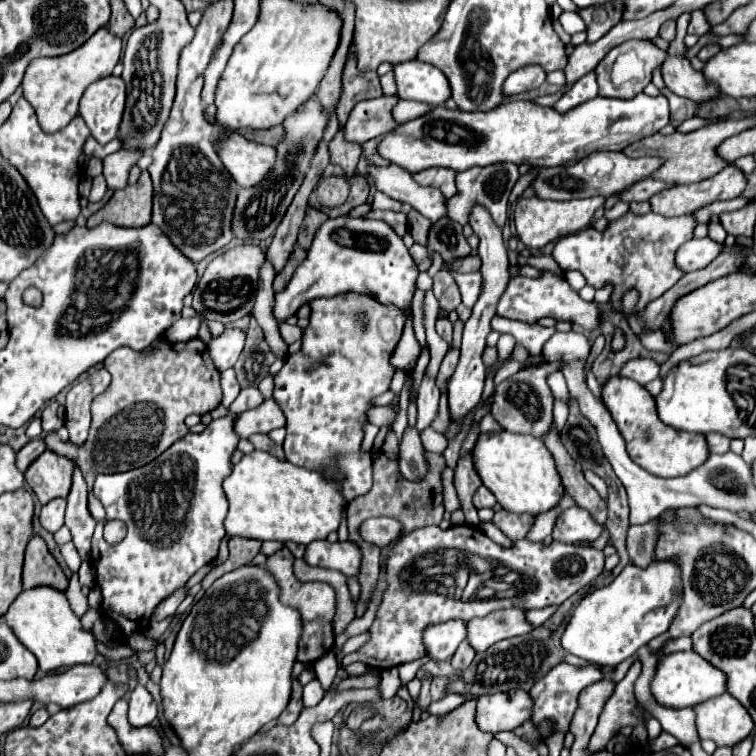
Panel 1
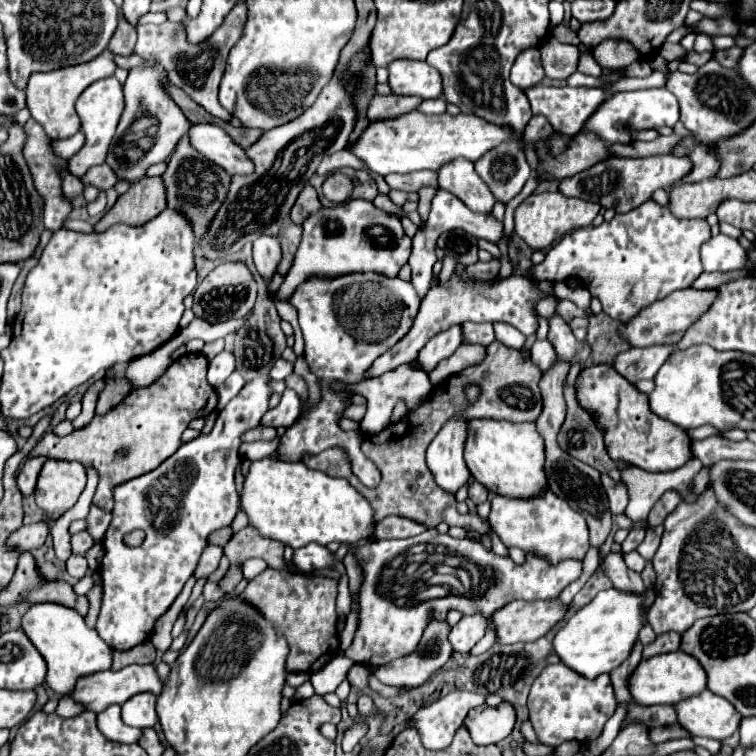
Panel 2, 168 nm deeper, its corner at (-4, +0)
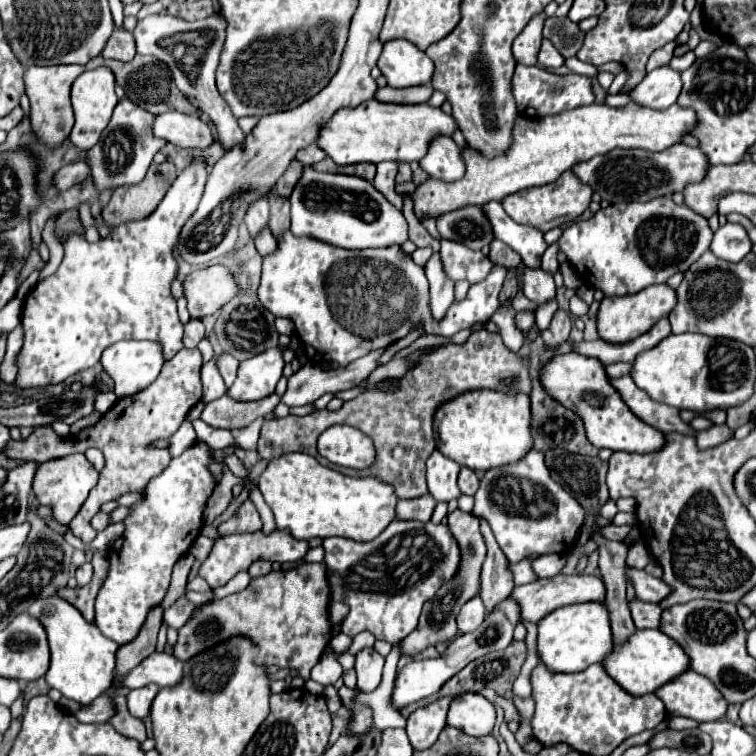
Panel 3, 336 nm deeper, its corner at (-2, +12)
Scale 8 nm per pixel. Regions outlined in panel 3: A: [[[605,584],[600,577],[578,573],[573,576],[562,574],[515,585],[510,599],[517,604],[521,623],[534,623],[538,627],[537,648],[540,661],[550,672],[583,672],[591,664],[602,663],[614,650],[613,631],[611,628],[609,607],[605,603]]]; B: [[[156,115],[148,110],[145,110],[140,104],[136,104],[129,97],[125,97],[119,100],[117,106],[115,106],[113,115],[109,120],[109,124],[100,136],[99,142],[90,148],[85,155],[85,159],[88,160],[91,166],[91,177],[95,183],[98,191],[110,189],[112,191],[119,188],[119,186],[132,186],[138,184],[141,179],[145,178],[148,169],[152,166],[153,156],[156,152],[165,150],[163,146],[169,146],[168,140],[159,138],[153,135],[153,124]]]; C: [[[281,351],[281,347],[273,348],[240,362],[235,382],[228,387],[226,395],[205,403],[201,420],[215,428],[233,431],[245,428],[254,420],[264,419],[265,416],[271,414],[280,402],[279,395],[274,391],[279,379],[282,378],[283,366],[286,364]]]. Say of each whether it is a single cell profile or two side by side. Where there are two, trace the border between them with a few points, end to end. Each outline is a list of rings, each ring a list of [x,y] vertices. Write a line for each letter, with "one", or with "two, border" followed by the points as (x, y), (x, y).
A: two, border (603, 601), (590, 600), (562, 605), (545, 615), (536, 625)
B: one
C: two, border (274, 393), (248, 402), (236, 401), (225, 396)

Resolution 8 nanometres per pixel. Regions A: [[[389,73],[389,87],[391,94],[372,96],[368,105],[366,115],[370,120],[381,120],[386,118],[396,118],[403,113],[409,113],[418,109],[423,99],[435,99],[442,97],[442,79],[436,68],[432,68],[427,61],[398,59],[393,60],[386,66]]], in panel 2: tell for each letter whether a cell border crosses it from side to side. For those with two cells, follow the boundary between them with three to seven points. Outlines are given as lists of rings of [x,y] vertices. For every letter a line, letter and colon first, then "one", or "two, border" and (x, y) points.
A: two, border (391, 93), (418, 95), (424, 98)

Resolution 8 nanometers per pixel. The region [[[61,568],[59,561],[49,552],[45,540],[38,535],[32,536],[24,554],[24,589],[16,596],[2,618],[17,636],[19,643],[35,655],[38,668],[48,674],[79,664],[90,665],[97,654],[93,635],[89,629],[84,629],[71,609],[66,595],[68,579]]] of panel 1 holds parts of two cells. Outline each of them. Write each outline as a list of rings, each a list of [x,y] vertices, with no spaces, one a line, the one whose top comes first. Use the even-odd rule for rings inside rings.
[[[34,535],[29,540],[24,554],[22,584],[24,589],[47,585],[66,593],[68,579],[59,561],[49,552],[49,547],[41,536]]]
[[[42,585],[23,589],[2,620],[10,626],[19,643],[35,655],[38,668],[45,673],[50,674],[79,664],[90,665],[96,658],[96,641],[93,635],[89,629],[84,629],[80,619],[73,613],[66,593],[57,588]]]

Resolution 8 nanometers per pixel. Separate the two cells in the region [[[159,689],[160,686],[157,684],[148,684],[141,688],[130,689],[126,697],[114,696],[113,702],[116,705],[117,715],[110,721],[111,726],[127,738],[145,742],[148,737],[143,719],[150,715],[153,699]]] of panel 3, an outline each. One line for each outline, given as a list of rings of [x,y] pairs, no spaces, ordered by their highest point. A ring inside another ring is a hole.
[[[157,684],[130,689],[126,696],[126,705],[130,714],[138,719],[144,719],[147,715],[150,715],[153,699],[155,699],[159,689],[160,686],[157,686]]]
[[[114,696],[113,702],[115,702],[117,715],[113,716],[110,721],[111,726],[119,732],[119,734],[123,734],[123,736],[127,736],[127,738],[135,738],[138,742],[145,742],[147,740],[147,730],[145,730],[145,724],[143,724],[143,719],[135,718],[130,714],[129,709],[126,705],[126,697],[125,696]]]

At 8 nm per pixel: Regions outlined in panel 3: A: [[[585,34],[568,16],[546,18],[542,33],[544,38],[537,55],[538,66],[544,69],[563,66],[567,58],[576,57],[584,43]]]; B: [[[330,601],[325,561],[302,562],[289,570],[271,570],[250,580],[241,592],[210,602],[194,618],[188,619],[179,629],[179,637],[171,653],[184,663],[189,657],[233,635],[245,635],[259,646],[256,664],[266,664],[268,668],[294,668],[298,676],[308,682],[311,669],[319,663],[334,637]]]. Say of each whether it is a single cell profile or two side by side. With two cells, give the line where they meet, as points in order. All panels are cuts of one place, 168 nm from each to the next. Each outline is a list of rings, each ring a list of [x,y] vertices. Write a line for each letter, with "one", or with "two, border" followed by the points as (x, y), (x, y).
A: two, border (544, 38), (550, 39), (566, 58)
B: one

